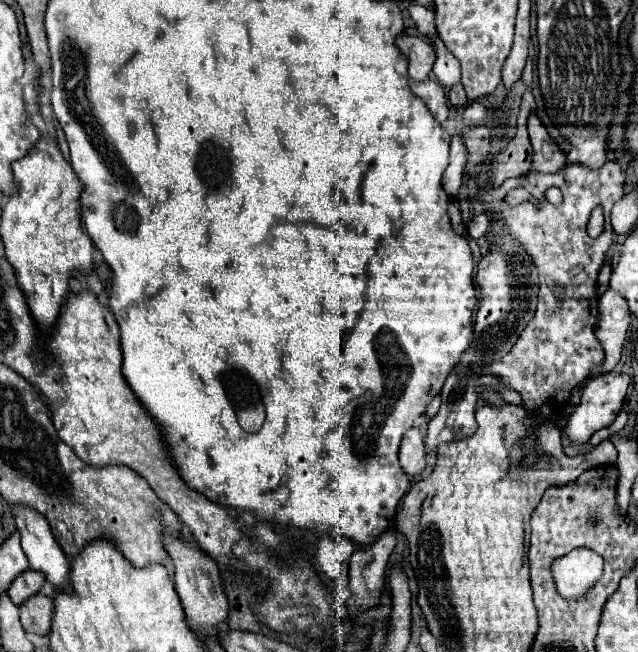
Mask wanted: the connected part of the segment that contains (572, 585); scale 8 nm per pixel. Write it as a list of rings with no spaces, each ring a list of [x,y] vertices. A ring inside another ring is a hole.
[[[576,548],[568,556],[552,562],[550,572],[554,576],[556,590],[566,600],[584,598],[594,582],[600,580],[604,560],[586,548]]]

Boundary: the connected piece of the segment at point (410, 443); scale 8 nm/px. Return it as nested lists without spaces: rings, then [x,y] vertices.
[[[410,428],[400,444],[400,466],[406,474],[414,476],[420,474],[426,466],[426,452],[424,452],[424,438],[418,428]]]

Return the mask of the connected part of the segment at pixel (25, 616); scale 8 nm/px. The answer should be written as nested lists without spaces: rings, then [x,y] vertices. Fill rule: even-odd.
[[[38,594],[32,596],[22,608],[20,608],[20,620],[26,632],[46,636],[52,630],[52,618],[54,618],[54,602],[50,596]]]

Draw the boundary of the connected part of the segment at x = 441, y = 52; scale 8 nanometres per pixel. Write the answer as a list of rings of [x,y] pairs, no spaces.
[[[442,42],[436,44],[436,64],[434,64],[434,74],[438,78],[438,82],[446,88],[452,86],[452,78],[458,78],[460,74],[460,64],[458,60],[446,50],[446,46]]]

